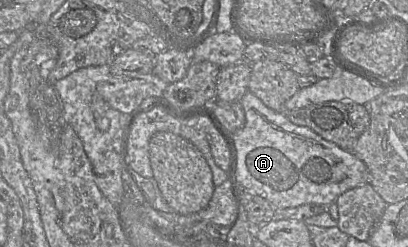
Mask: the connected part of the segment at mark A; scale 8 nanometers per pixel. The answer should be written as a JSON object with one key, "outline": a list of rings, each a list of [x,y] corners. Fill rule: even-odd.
{"outline":[[[249,90],[241,98],[240,104],[245,113],[245,125],[231,136],[237,153],[236,180],[248,192],[266,199],[276,208],[294,208],[304,204],[328,206],[345,191],[368,184],[367,167],[353,152],[324,140],[307,127],[291,123],[283,113],[267,107]]]}

